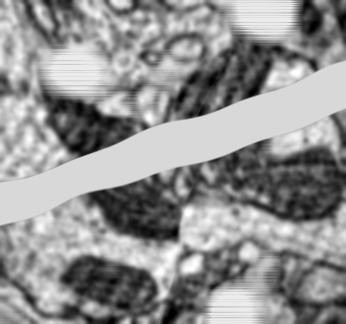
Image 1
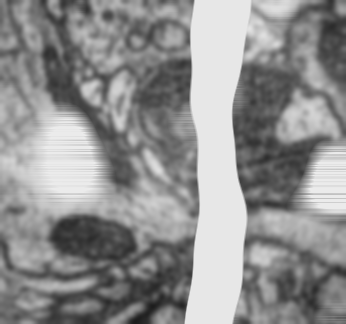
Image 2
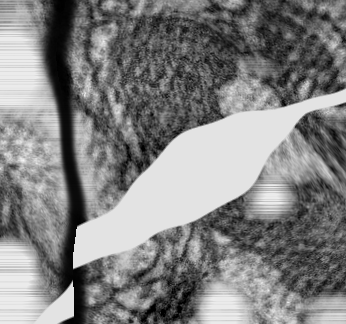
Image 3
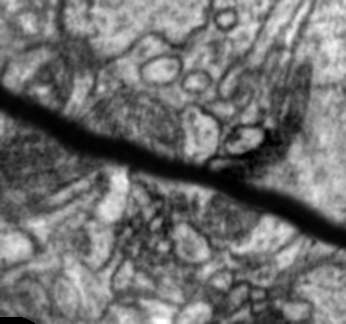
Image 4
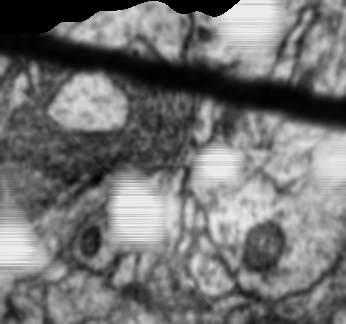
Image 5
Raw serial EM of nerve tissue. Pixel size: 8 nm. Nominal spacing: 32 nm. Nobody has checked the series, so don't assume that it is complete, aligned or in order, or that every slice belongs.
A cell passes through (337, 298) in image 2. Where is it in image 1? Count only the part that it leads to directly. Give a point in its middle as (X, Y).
(325, 285)

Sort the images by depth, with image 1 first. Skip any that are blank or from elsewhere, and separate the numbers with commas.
1, 2, 4, 5, 3

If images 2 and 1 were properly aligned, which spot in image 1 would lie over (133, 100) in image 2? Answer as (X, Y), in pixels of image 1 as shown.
(167, 110)

